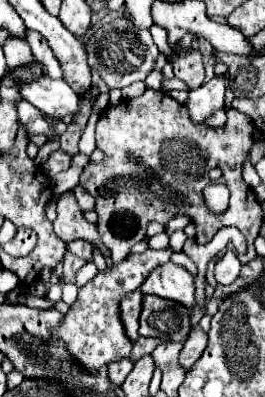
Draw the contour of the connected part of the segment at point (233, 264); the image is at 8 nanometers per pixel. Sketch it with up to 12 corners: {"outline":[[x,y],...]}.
{"outline":[[227,251],[215,265],[215,279],[229,285],[239,277],[241,261]]}

